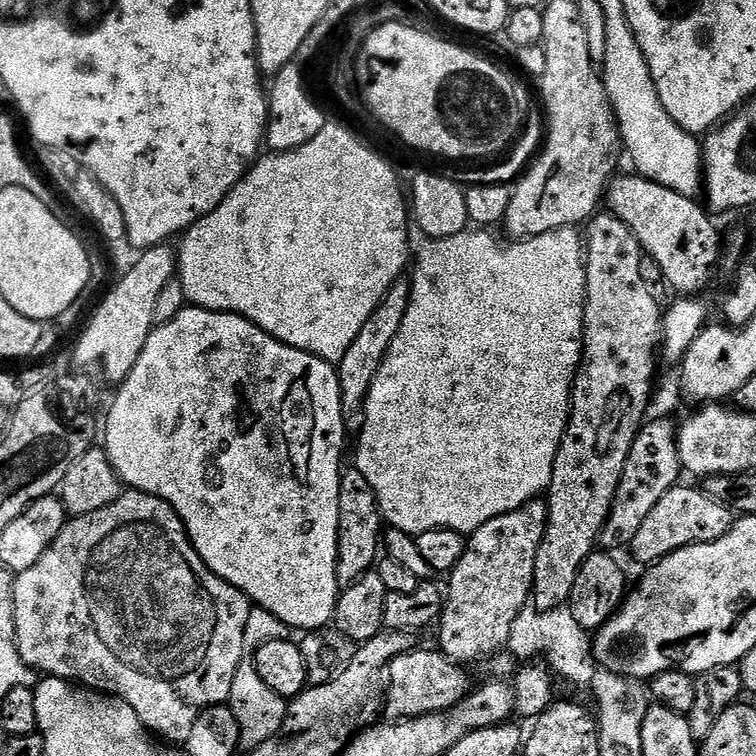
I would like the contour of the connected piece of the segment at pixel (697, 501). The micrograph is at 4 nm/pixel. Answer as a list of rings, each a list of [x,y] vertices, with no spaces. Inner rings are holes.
[[[677,486],[665,494],[662,500],[654,506],[654,510],[650,510],[646,520],[634,534],[630,551],[638,563],[644,564],[643,566],[651,566],[656,561],[691,544],[705,544],[722,538],[722,534],[726,534],[732,529],[733,523],[733,513],[721,503],[717,502],[715,505],[694,488]]]

